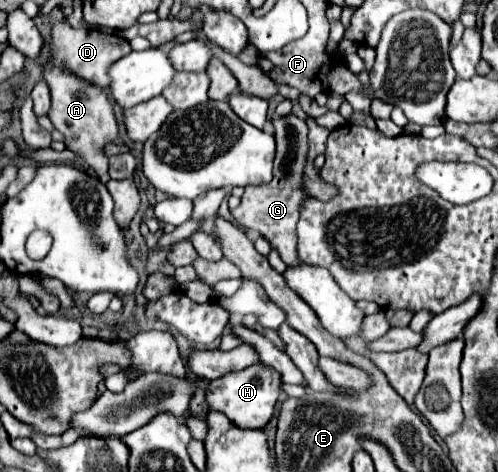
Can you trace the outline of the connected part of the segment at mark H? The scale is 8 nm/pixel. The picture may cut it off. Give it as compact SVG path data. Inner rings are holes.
M257 363L237 373L227 373L217 381L209 381L205 401L211 411L223 413L239 429L263 429L273 417L273 409L281 391L281 377L275 369Z

